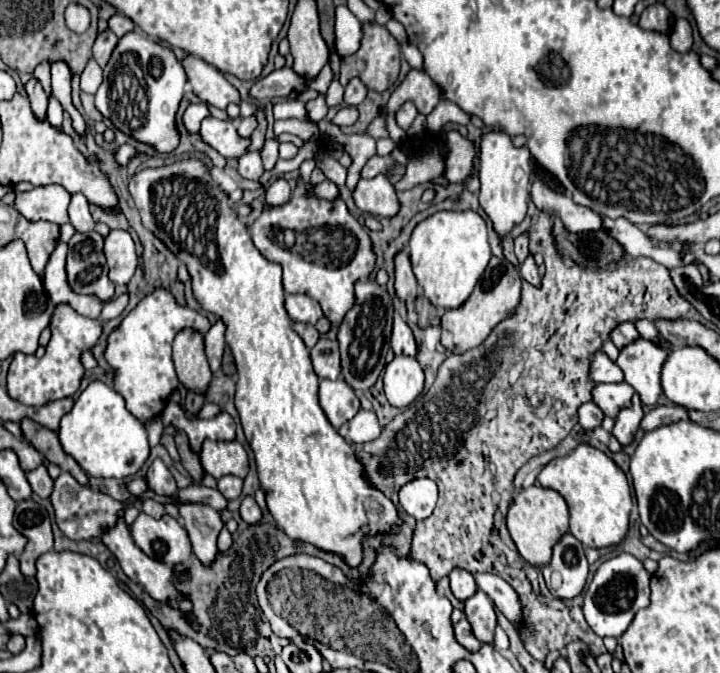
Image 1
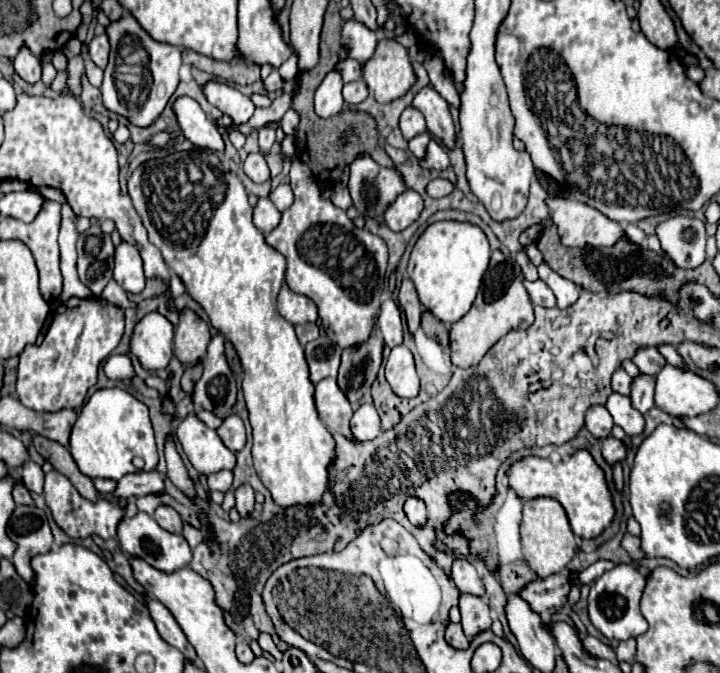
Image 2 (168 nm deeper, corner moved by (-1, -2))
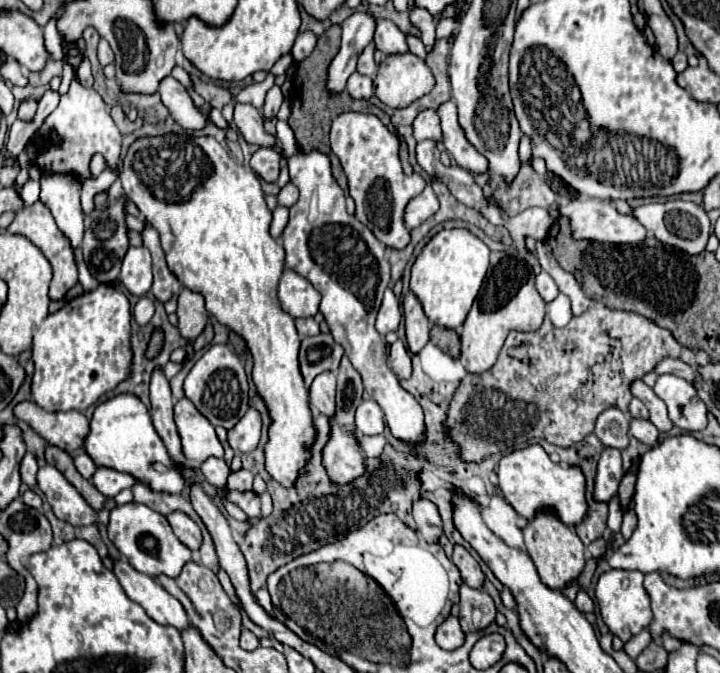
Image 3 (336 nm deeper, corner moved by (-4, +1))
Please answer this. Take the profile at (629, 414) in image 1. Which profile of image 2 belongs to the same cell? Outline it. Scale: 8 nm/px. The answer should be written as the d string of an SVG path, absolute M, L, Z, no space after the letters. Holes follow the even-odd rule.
M610 436L602 442L602 456L610 466L614 466L616 462L622 462L626 458L626 446Z

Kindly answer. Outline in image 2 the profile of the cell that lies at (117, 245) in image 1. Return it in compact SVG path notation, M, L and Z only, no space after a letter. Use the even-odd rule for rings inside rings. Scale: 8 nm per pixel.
M122 242L120 246L116 246L116 268L114 268L114 280L132 294L140 294L146 286L146 278L144 278L144 270L142 270L142 258L140 252L132 246Z

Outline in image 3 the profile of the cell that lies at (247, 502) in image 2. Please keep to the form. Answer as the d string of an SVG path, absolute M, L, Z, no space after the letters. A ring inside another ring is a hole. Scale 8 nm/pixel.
M247 469L231 473L227 481L227 487L235 491L251 491L251 485L253 485L253 473L249 473Z

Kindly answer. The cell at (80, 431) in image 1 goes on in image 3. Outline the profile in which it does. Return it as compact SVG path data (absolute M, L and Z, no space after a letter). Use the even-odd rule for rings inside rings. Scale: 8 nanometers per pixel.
M121 393L121 395L115 395L113 399L99 403L93 411L93 417L89 423L89 433L83 441L83 449L97 467L109 467L115 471L129 473L135 479L149 483L155 491L181 493L185 487L180 470L171 463L163 441L159 439L159 435L153 429L151 415L137 395ZM155 461L163 463L167 467L167 471L157 473L151 467L151 463L155 463Z

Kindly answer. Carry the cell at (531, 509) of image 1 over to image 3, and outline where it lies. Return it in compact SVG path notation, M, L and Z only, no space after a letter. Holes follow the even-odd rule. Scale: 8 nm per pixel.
M541 509L535 513L533 519L529 519L529 523L523 529L525 533L525 547L527 553L531 555L537 573L541 577L541 581L551 587L551 589L563 589L567 583L571 583L573 579L579 577L579 573L583 571L585 565L585 547L583 541L577 537L577 533L569 531L569 527L555 515L553 509Z

